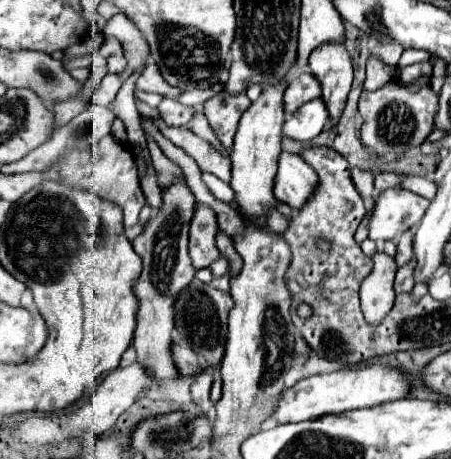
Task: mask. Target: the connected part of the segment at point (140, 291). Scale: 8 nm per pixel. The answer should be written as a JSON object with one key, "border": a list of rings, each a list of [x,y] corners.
{"border":[[[175,183],[173,187],[163,191],[163,209],[151,217],[143,233],[133,241],[137,255],[143,259],[143,271],[135,285],[135,293],[139,297],[139,313],[133,347],[137,351],[137,361],[157,381],[173,381],[179,377],[171,347],[175,343],[175,301],[195,277],[195,269],[191,267],[191,259],[187,253],[187,231],[193,207],[195,197],[189,187],[183,183]]]}

